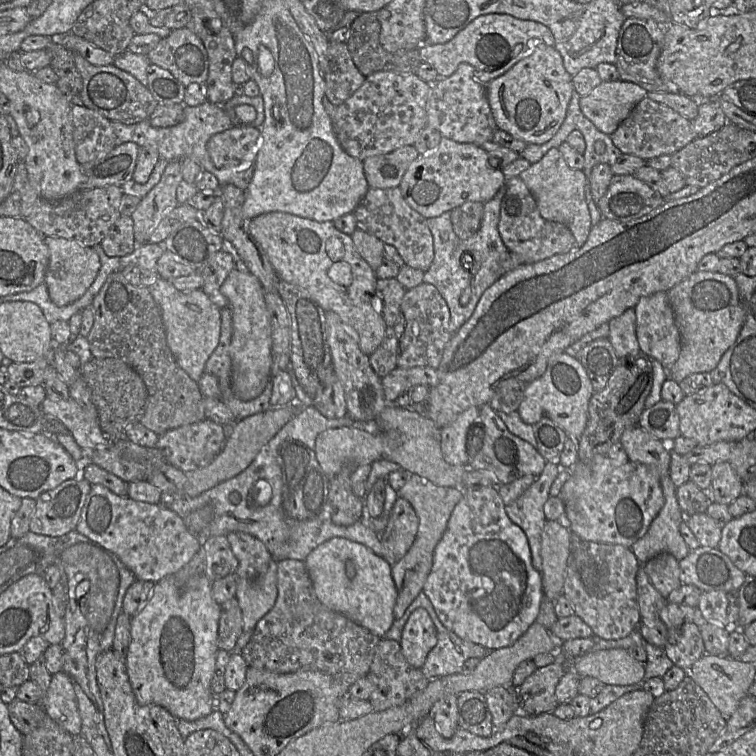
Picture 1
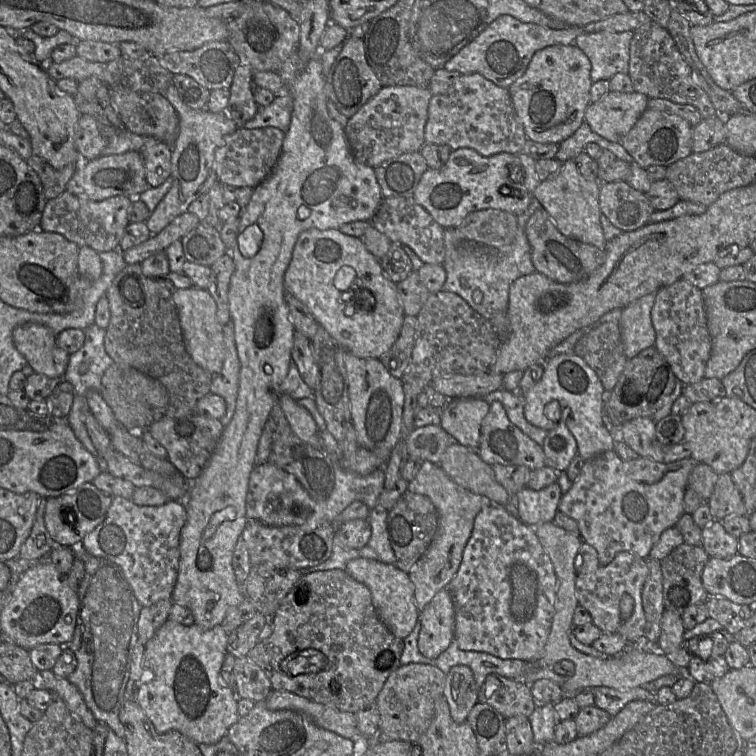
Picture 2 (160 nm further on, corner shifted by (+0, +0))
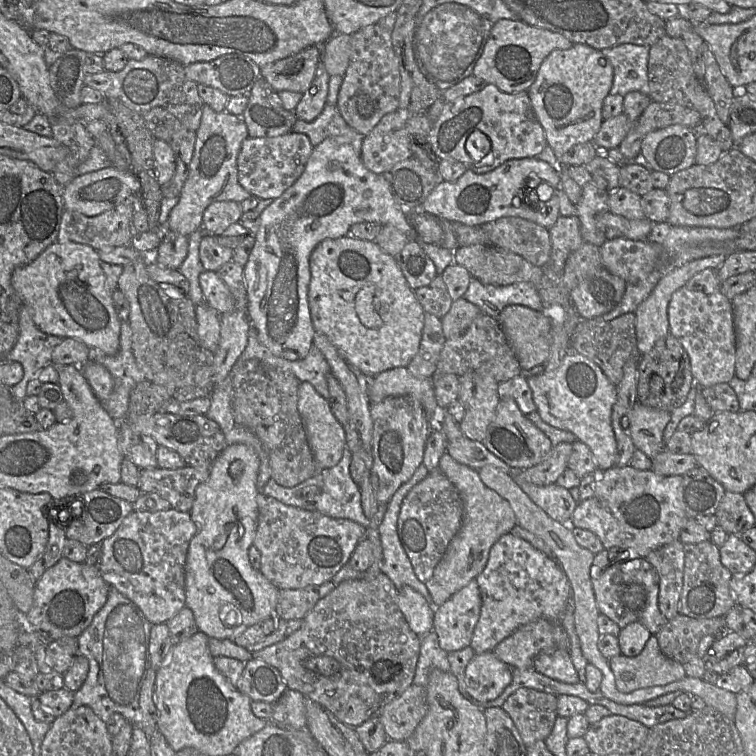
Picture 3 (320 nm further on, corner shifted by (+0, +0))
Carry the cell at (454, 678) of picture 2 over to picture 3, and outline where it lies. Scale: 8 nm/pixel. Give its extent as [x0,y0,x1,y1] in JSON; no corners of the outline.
[465,651,512,702]

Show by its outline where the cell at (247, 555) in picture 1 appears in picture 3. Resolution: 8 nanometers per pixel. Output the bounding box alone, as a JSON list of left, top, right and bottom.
[275,581,337,619]

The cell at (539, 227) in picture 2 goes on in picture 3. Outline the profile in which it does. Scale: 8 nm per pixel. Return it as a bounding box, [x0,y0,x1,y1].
[562,242,626,319]

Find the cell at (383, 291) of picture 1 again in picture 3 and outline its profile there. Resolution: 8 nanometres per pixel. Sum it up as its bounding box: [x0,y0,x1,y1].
[414,275,453,319]

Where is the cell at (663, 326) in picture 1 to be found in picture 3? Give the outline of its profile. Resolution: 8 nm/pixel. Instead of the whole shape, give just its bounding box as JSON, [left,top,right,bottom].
[668,286,736,387]

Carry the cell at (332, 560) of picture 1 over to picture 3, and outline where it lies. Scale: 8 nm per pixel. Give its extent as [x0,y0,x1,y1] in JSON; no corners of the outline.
[397,586,434,636]

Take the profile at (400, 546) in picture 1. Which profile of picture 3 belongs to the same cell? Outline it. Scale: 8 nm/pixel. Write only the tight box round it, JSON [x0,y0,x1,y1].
[397,468,463,582]

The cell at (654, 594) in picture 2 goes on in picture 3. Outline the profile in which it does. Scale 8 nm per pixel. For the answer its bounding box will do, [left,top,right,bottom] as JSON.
[645,539,684,621]

